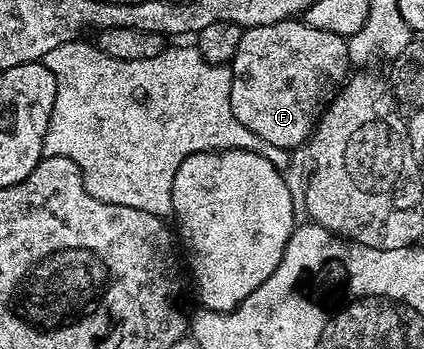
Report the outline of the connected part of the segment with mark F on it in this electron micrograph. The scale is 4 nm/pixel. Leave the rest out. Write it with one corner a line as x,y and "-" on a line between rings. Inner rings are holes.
301,19
281,20
272,26
256,26
243,31
232,61
230,105
240,126
248,126
262,144
295,150
306,144
331,100
351,75
347,37
328,30
316,30

